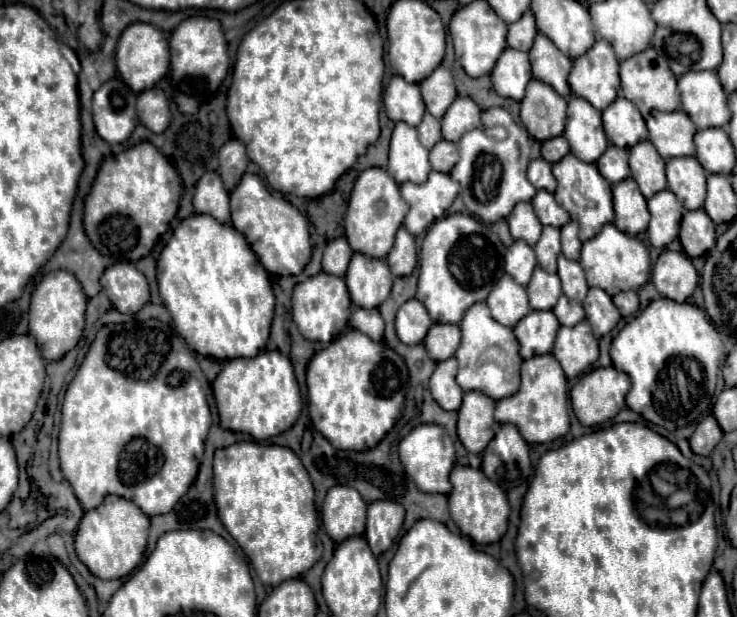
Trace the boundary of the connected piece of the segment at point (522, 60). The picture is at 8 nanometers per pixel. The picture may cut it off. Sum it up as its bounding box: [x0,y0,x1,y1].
[491,48,531,100]

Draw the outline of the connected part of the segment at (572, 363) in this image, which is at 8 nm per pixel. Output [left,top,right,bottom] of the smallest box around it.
[551,320,599,378]

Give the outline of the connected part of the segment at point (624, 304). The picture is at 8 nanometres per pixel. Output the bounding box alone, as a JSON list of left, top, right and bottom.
[613,290,639,318]

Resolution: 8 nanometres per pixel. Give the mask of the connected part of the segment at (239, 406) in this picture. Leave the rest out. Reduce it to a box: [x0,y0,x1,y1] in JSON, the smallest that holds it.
[213,350,301,440]

